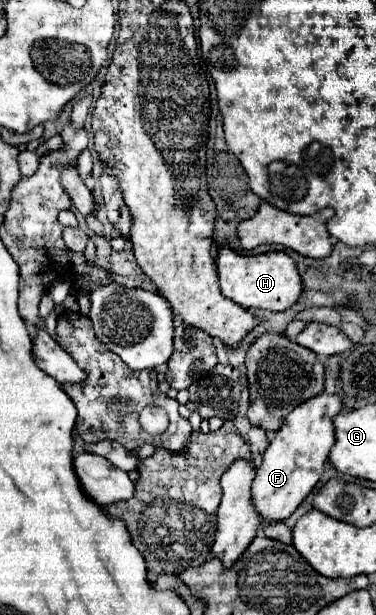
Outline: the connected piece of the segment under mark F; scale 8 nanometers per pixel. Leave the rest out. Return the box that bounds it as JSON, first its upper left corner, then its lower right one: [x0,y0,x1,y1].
[252,394,342,522]

